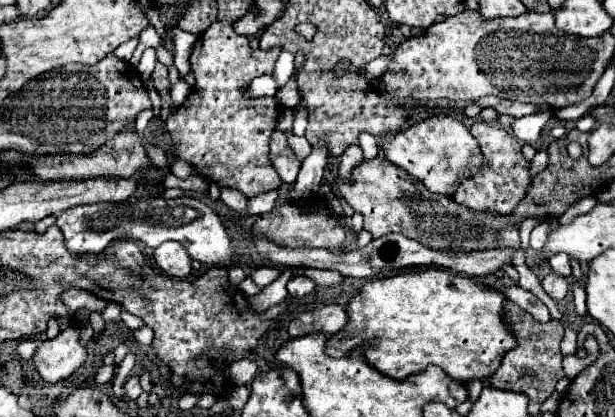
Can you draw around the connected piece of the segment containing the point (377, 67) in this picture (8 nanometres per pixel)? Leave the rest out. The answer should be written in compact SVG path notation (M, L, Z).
M381 55L381 57L373 59L369 65L361 67L361 73L365 73L367 79L377 79L377 77L381 77L381 73L387 65L389 65L389 55Z

